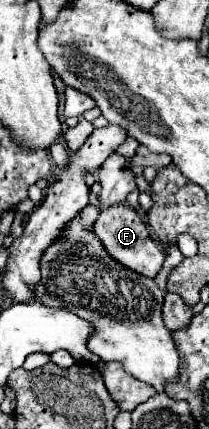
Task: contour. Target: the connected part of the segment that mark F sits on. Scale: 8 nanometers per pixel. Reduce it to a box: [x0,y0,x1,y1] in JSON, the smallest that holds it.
[95,203,165,277]

